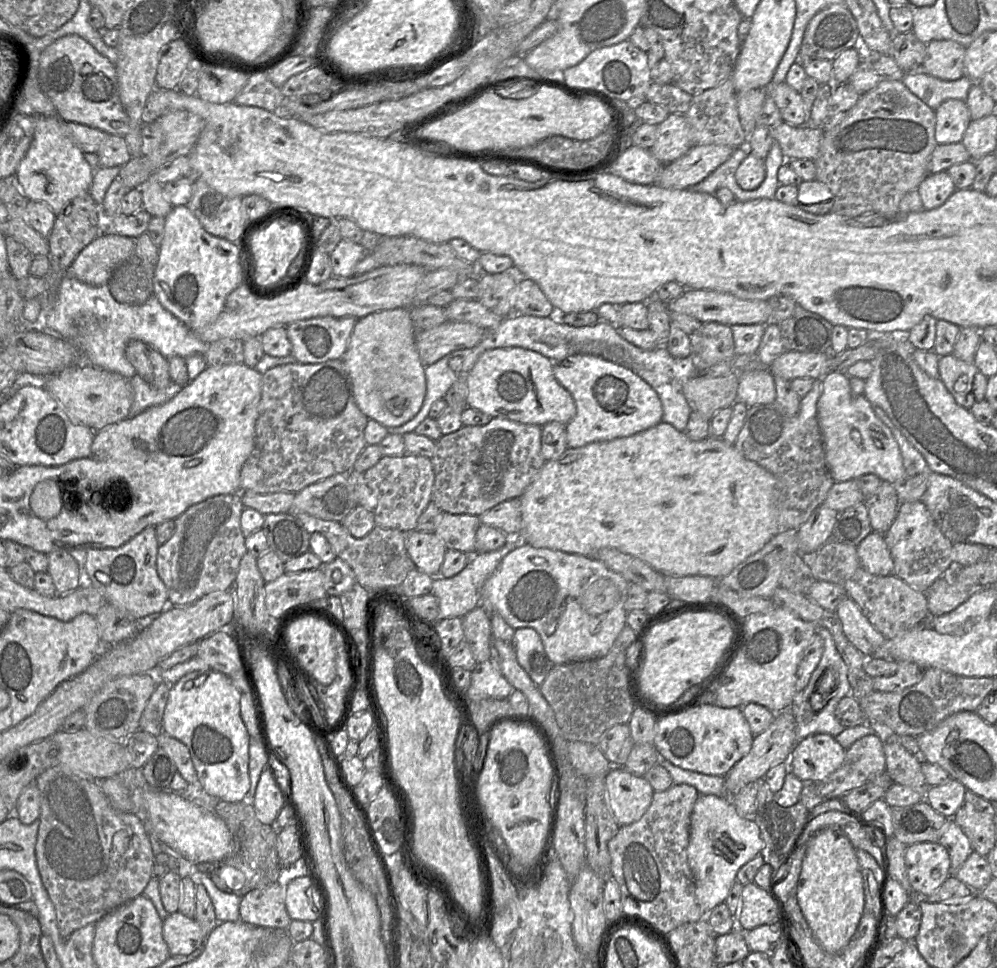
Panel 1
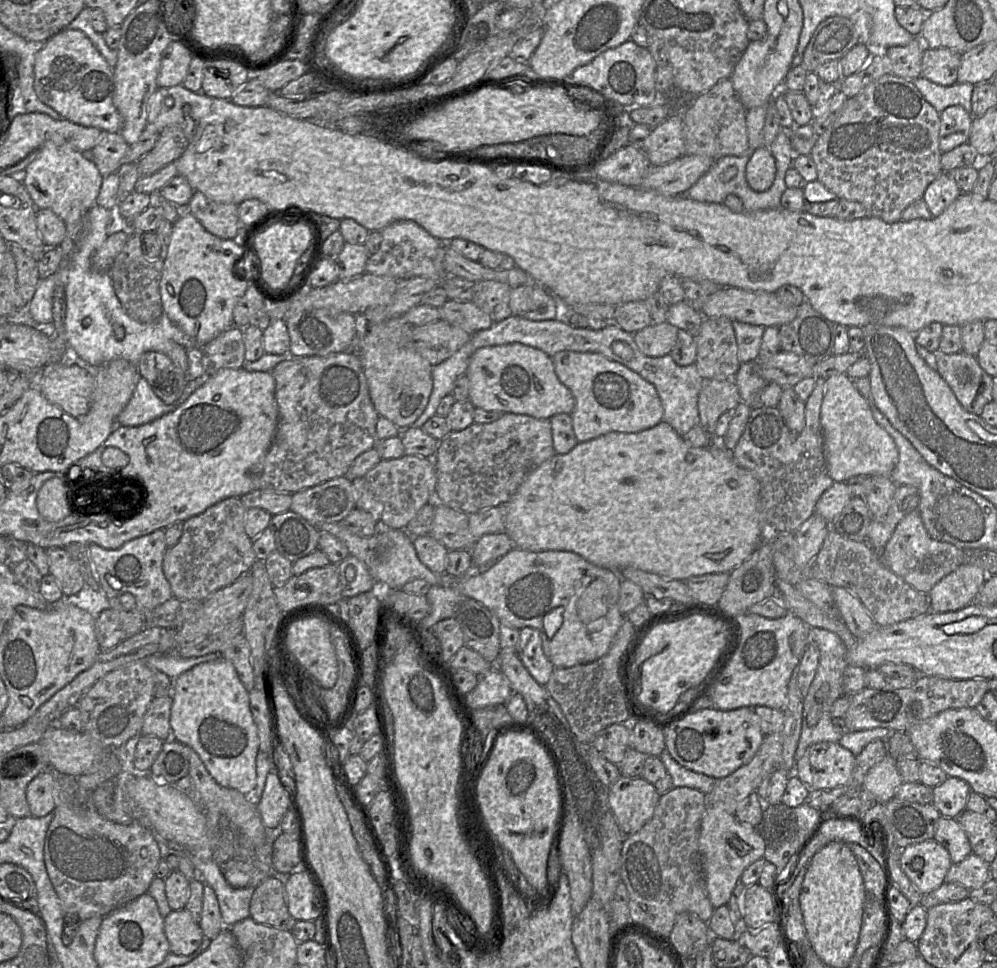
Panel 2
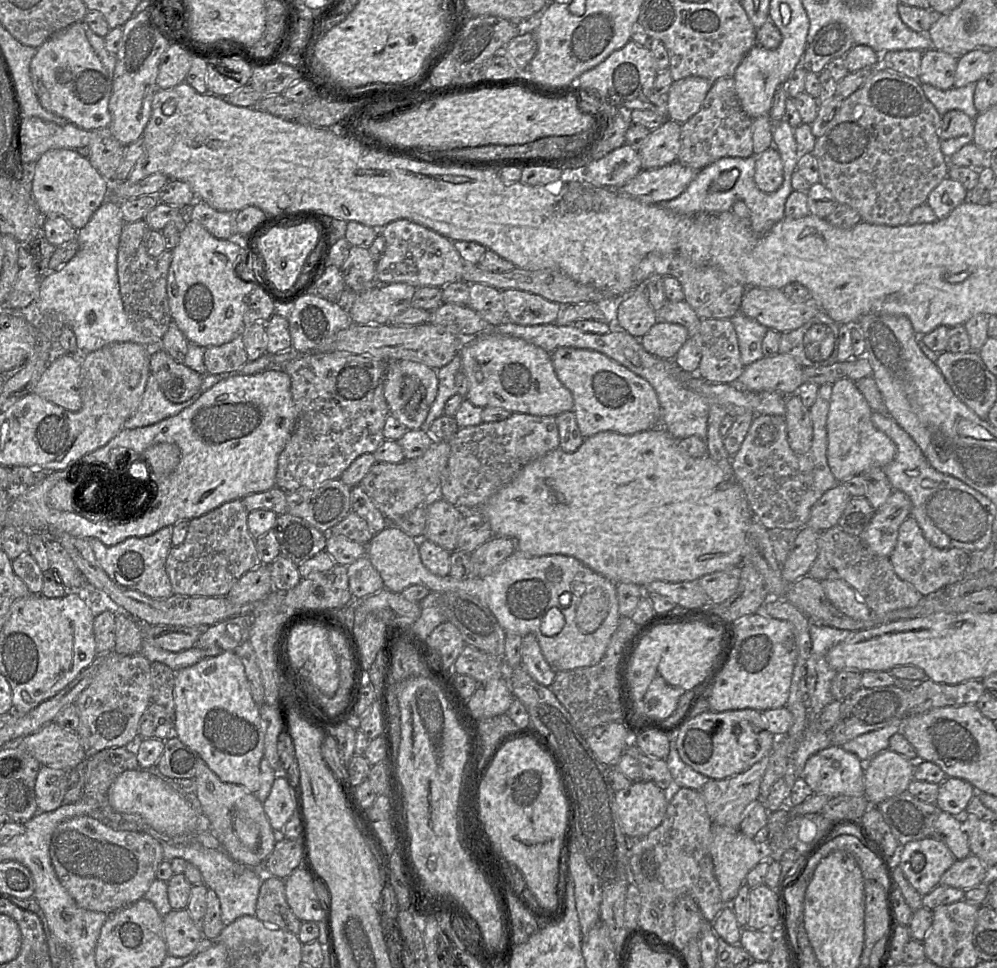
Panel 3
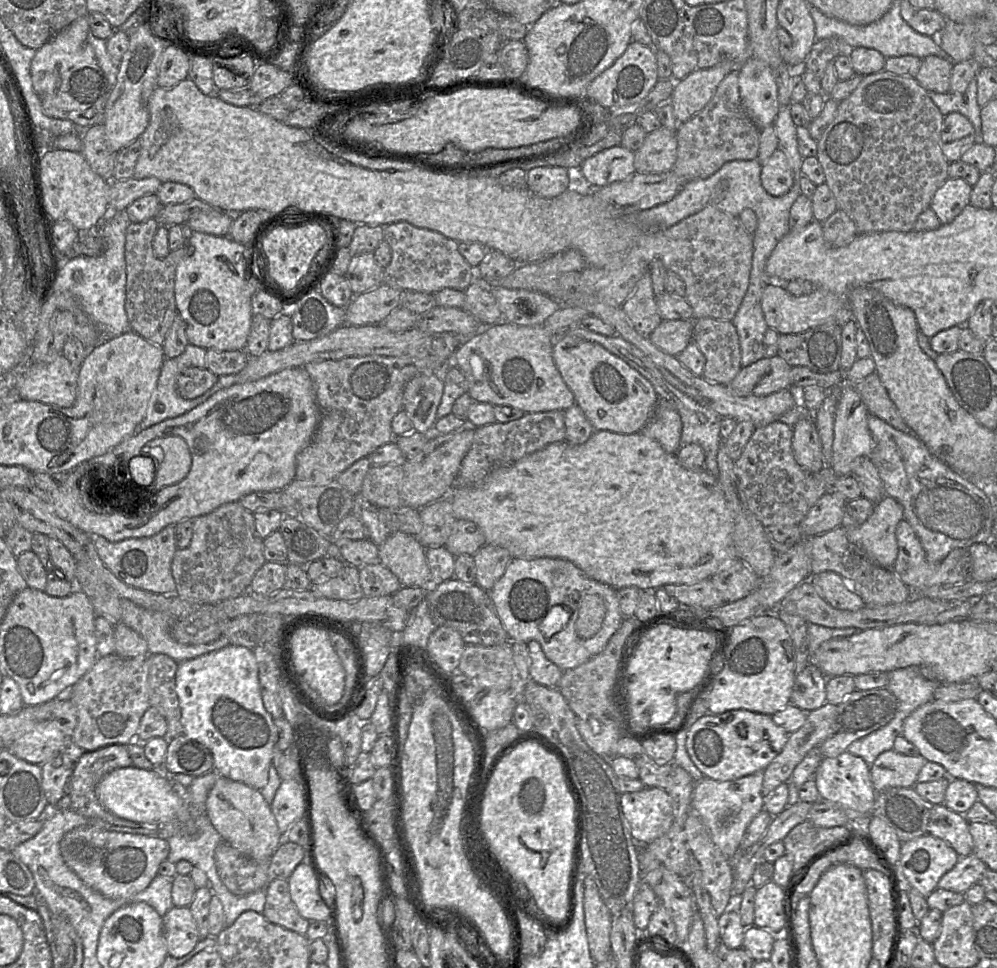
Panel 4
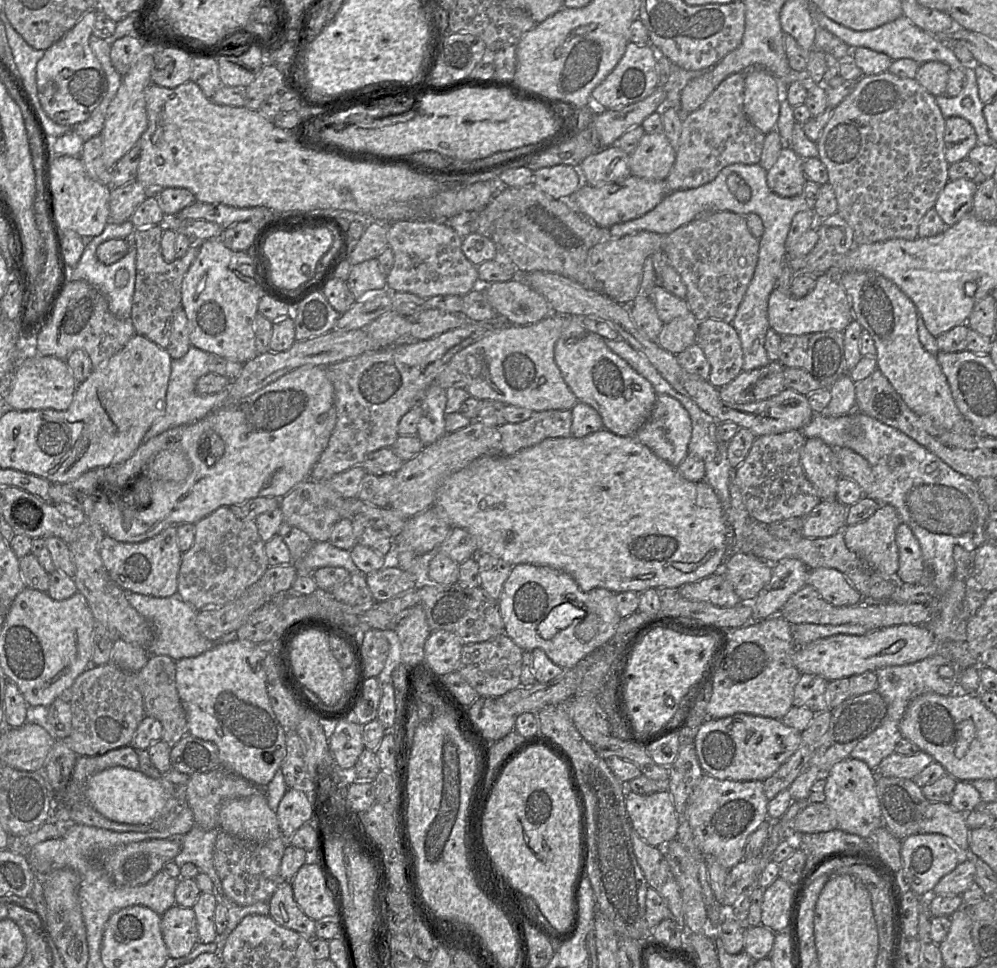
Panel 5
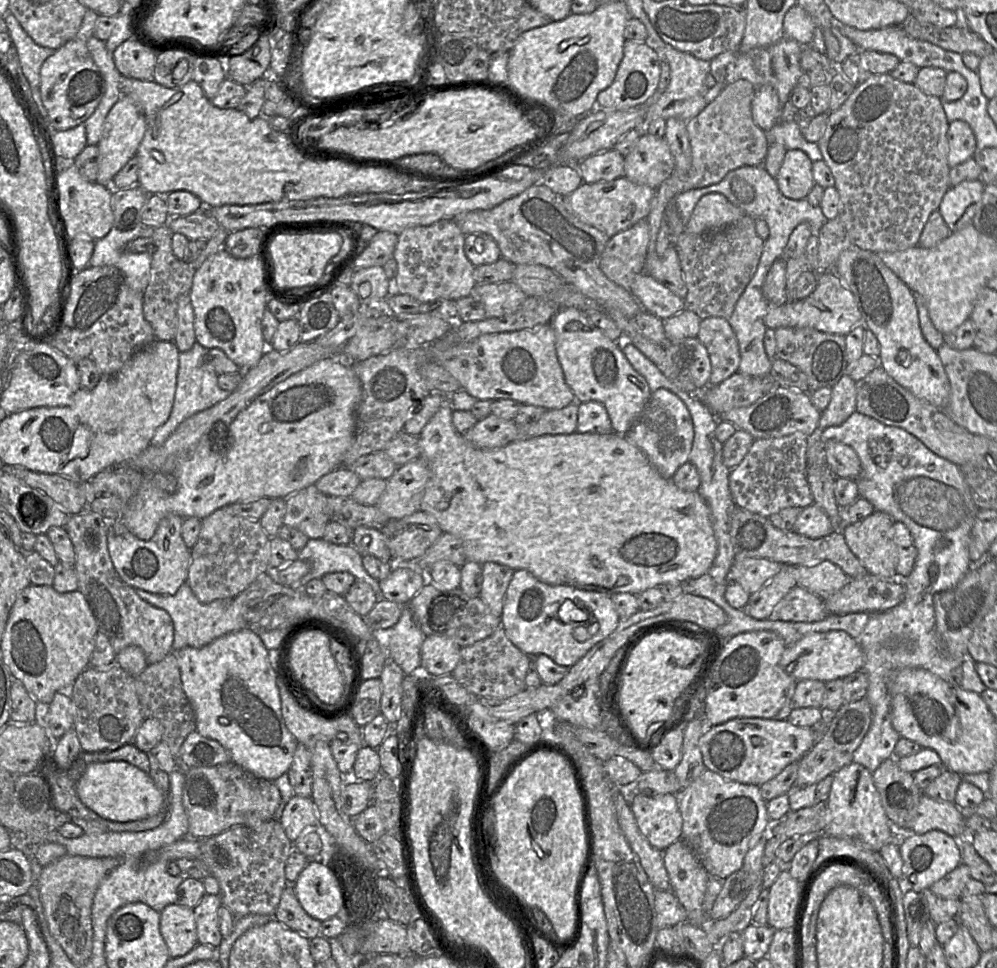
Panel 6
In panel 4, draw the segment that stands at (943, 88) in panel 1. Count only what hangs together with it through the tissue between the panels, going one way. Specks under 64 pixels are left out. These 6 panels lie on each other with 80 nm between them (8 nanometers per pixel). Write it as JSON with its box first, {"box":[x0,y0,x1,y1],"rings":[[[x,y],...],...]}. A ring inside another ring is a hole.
{"box":[928,79,981,141],"rings":[[[973,79],[964,92],[928,92],[943,116],[957,112],[969,119],[975,130],[977,141],[981,132],[981,107],[977,103],[977,83]]]}

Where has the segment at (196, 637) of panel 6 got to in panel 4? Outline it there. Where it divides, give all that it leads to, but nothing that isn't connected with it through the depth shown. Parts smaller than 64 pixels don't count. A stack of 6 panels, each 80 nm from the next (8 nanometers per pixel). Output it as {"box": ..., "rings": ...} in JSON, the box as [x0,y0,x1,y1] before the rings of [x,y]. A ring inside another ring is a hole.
{"box":[121,598,230,663],"rings":[[[121,598],[121,609],[122,623],[146,641],[149,654],[164,654],[180,663],[230,645],[225,636],[208,644],[180,644],[170,634],[173,621],[166,615],[142,608],[124,598]]]}

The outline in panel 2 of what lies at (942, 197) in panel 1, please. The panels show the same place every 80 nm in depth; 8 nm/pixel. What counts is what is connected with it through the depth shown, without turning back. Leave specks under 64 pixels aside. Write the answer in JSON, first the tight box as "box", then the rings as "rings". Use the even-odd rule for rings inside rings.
{"box":[922,173,960,217],"rings":[[[947,173],[940,174],[926,188],[922,199],[933,217],[940,215],[960,194],[957,183]]]}

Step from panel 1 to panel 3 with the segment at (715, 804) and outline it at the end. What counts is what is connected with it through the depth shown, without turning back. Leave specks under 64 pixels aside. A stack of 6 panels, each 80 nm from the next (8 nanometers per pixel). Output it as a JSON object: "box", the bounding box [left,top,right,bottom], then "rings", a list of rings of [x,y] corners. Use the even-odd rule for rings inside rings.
{"box":[711,822,771,905],"rings":[[[712,822],[713,843],[711,854],[715,877],[718,881],[721,897],[725,905],[730,905],[740,887],[745,884],[748,872],[763,860],[771,859],[768,842],[756,841],[745,835],[739,828],[720,826]]]}

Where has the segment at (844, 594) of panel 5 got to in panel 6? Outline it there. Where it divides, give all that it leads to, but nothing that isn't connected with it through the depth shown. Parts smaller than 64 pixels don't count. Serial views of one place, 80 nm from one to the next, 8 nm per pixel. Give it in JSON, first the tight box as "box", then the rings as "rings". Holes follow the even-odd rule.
{"box":[798,561,849,600],"rings":[[[831,561],[815,566],[798,566],[798,585],[825,600],[844,587],[849,577]]]}

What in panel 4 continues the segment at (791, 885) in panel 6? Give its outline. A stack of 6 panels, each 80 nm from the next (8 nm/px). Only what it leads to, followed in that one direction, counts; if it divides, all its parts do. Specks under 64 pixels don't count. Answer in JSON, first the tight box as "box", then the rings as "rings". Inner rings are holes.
{"box":[754,881,787,935],"rings":[[[770,881],[761,888],[758,888],[755,895],[754,925],[762,929],[768,929],[775,935],[780,935],[785,927],[787,904],[787,886],[781,888],[775,882]]]}

